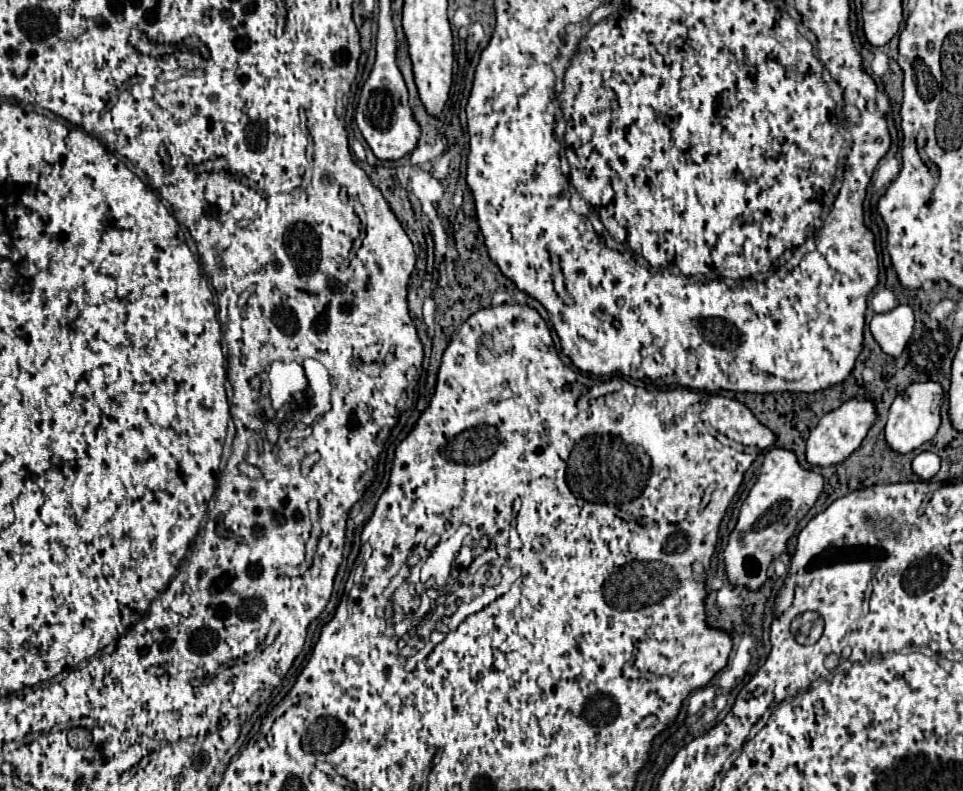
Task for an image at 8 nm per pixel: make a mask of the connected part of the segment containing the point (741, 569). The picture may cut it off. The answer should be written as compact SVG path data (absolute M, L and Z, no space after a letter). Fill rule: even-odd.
M769 449L761 465L761 473L743 501L737 517L737 525L729 535L729 543L723 551L725 575L731 587L759 591L767 579L767 567L775 555L783 553L797 523L813 507L823 491L823 477L815 471L803 469L795 453L787 449Z

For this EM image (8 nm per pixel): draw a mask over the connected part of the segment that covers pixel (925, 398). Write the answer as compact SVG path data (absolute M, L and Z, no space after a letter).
M935 381L927 383L913 383L903 393L895 397L889 409L887 425L885 425L885 441L895 453L911 453L919 449L923 443L933 439L941 425L941 401L943 389Z

